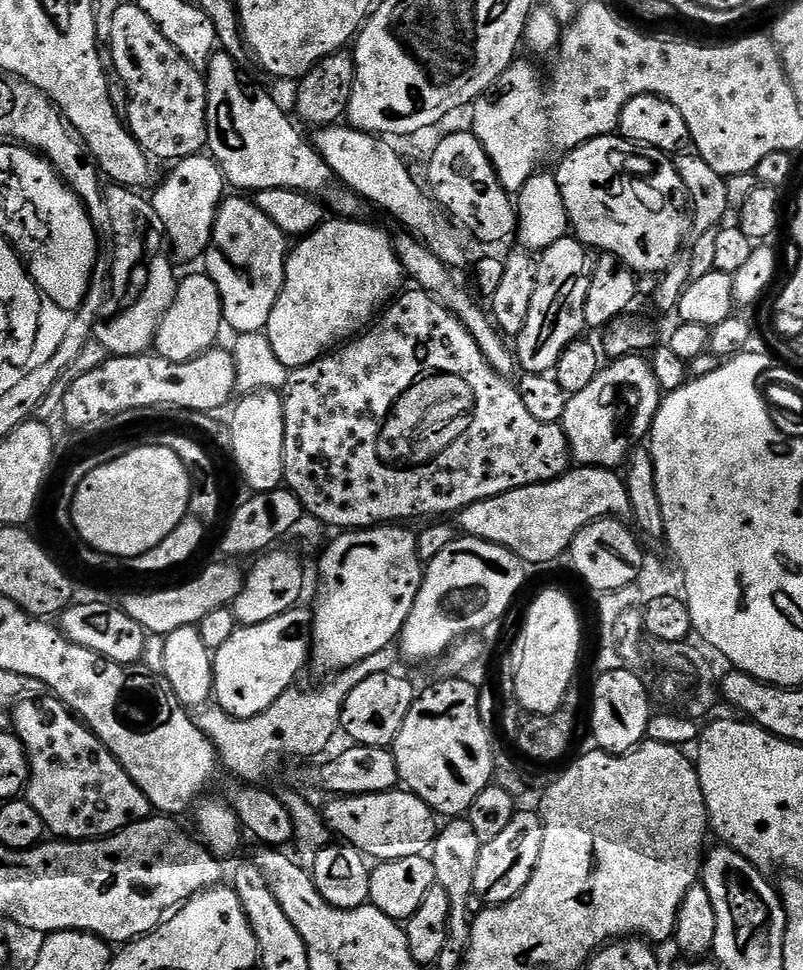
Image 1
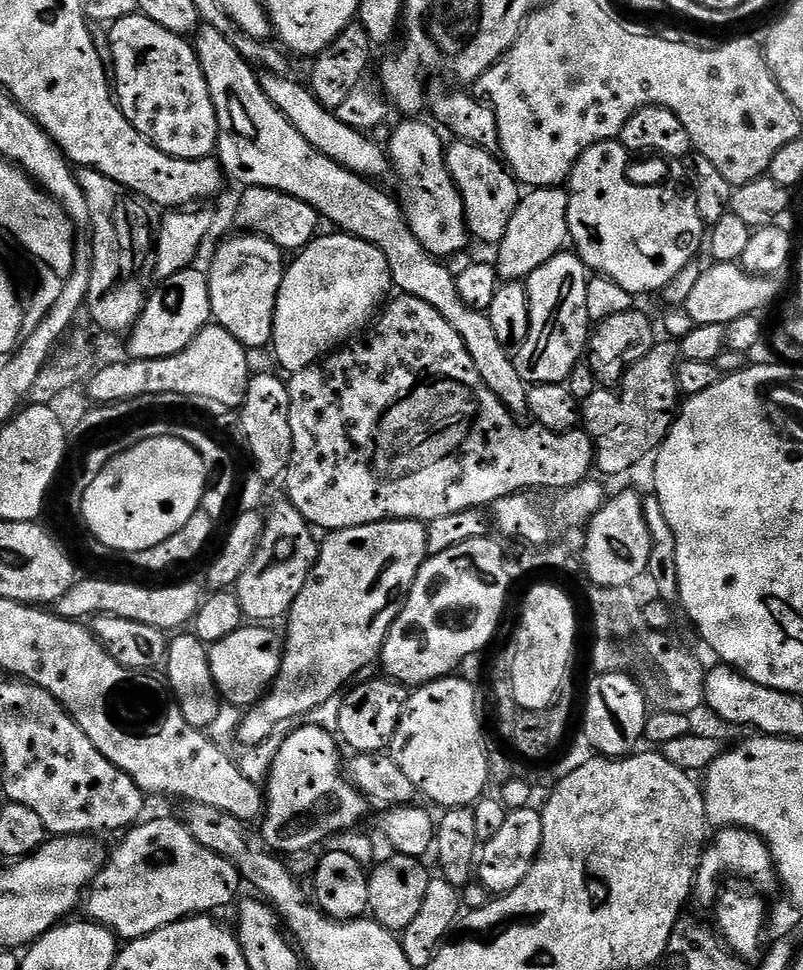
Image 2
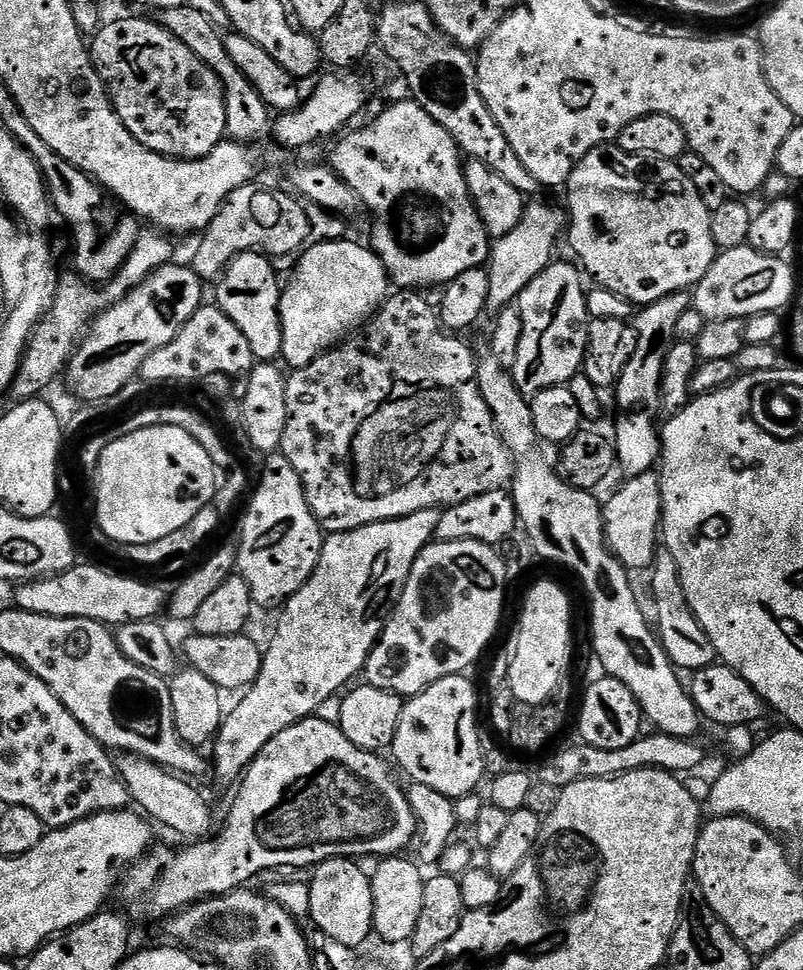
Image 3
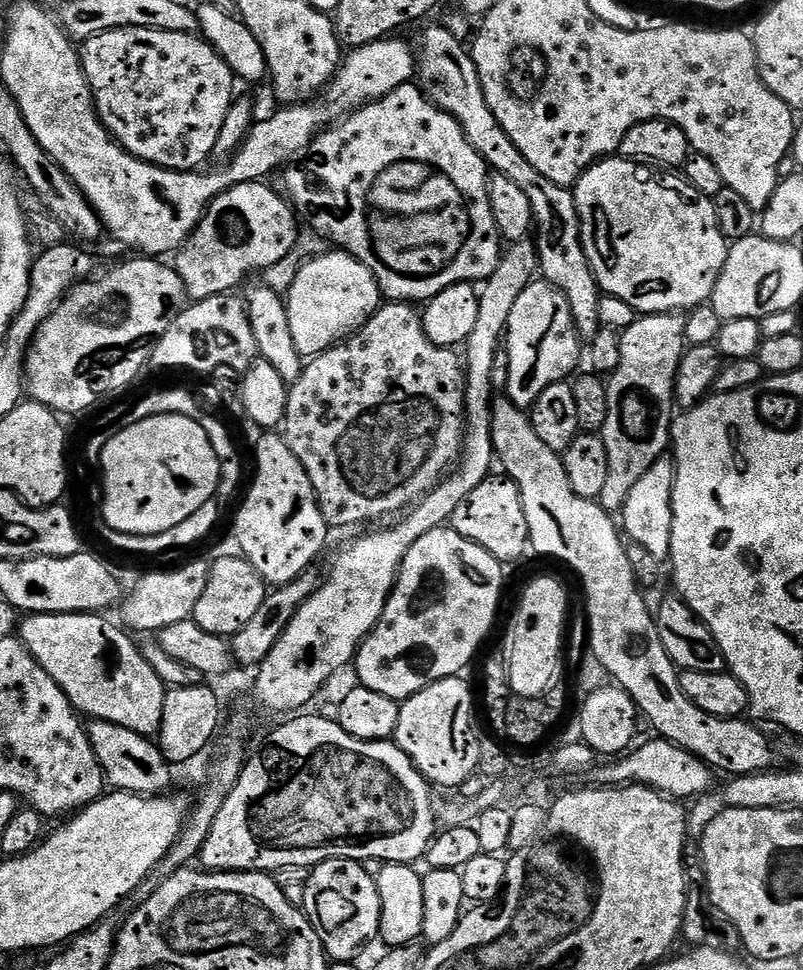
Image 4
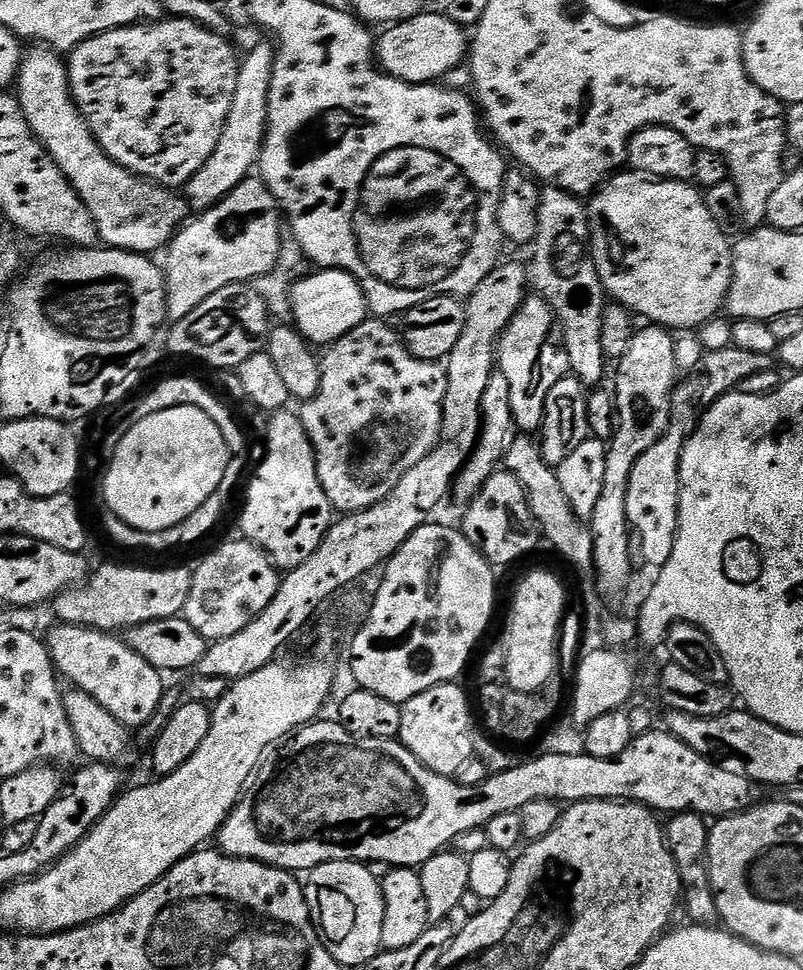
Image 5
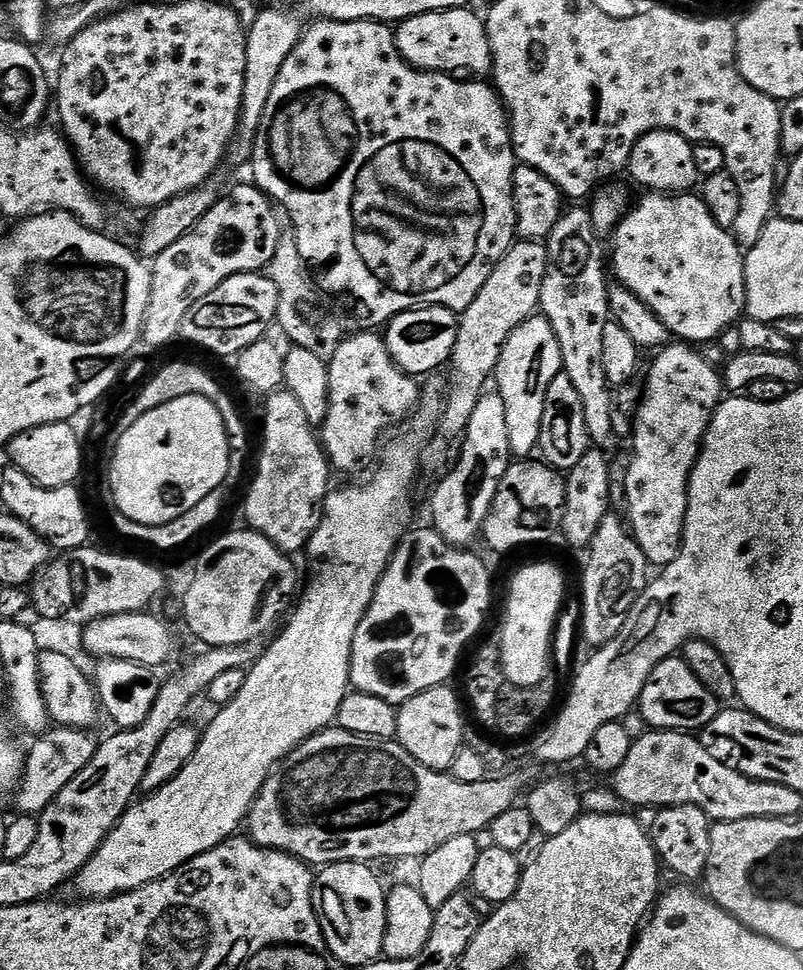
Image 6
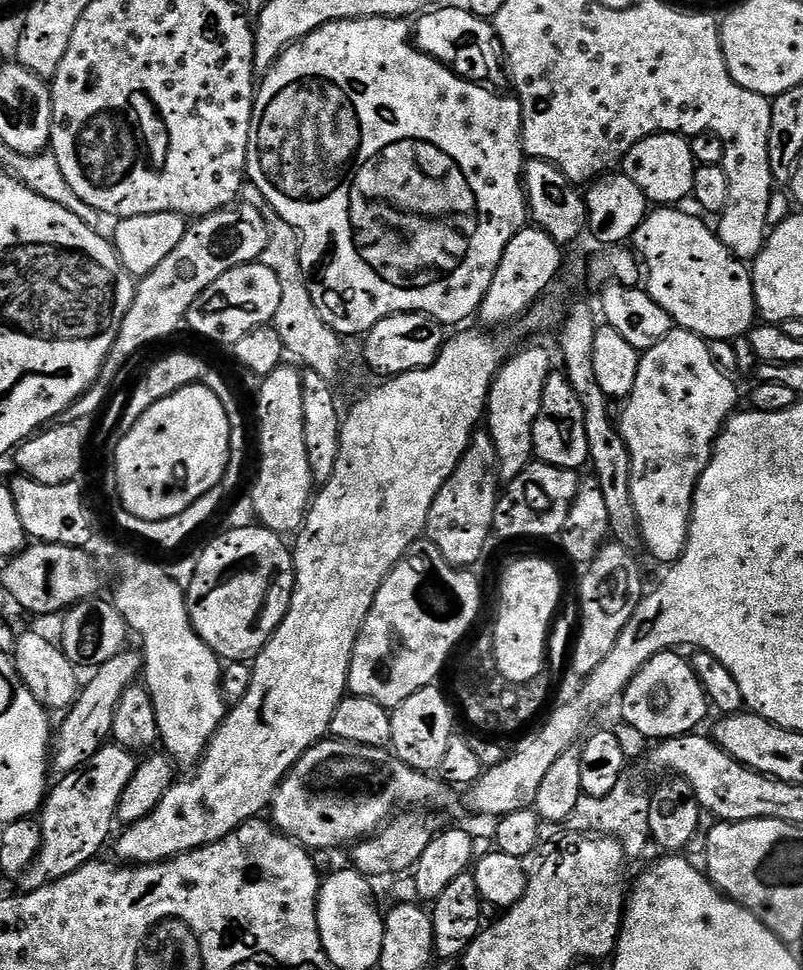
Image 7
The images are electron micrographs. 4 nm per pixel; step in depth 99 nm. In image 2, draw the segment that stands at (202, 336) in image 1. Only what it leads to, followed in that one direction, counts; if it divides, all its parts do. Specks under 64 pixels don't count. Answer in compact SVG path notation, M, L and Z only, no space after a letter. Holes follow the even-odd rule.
M196 266L184 268L160 284L156 293L147 297L136 325L127 333L127 355L133 360L157 360L178 354L212 320L208 277Z

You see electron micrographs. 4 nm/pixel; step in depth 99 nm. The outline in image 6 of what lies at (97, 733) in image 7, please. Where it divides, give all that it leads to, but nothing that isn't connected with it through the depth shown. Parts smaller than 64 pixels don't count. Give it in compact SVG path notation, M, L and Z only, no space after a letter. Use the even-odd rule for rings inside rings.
M49 727L48 731L37 735L32 744L32 749L27 749L24 758L24 772L20 775L20 782L14 789L16 795L16 812L39 817L40 813L66 790L70 781L78 775L78 770L90 762L96 753L97 737L88 736L87 731L79 728Z

